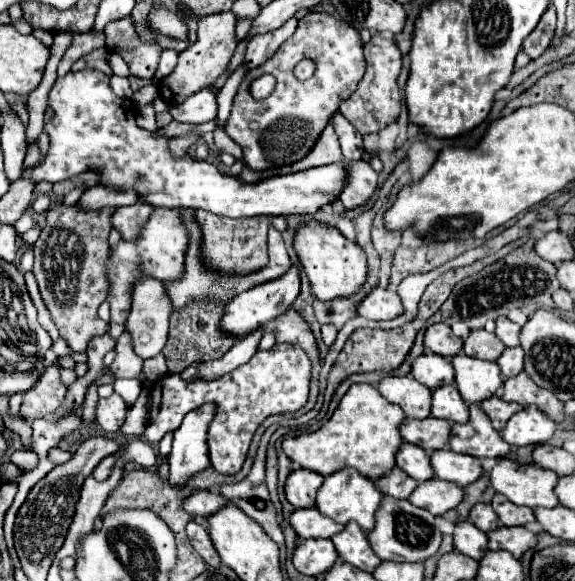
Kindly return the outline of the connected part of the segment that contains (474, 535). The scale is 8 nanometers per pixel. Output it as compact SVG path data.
M468 520L458 522L456 530L454 530L454 548L474 560L480 560L482 554L486 554L486 550L488 550L486 532L482 532Z

